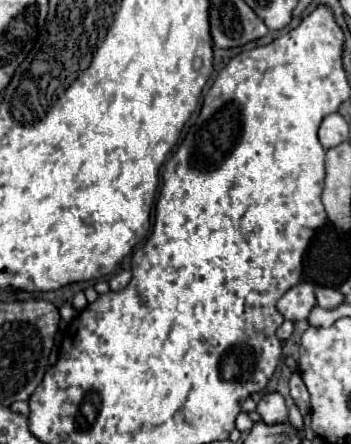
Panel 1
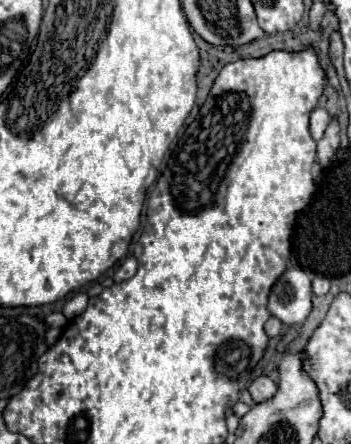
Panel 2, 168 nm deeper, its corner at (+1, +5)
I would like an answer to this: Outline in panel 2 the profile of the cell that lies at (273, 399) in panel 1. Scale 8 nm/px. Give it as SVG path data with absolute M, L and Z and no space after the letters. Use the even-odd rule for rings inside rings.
M258 376L250 384L248 390L250 390L254 402L264 402L264 400L268 400L268 398L272 398L276 394L276 384L268 376Z

